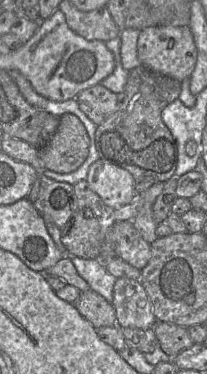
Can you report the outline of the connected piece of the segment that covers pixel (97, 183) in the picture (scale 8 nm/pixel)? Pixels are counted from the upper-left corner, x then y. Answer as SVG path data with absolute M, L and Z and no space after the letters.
M100 158L90 165L86 181L108 208L129 203L135 194L130 172Z

